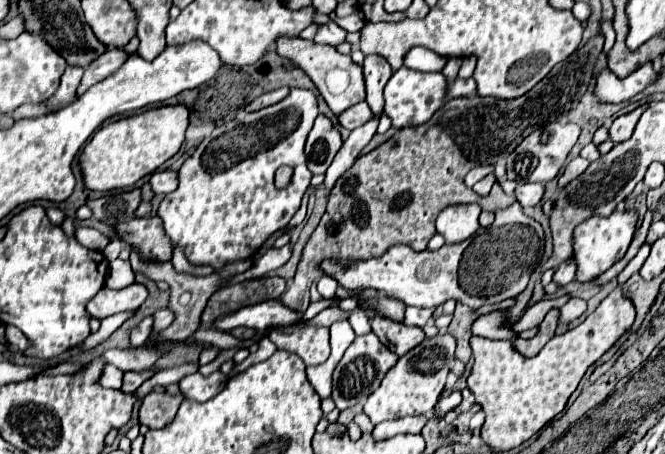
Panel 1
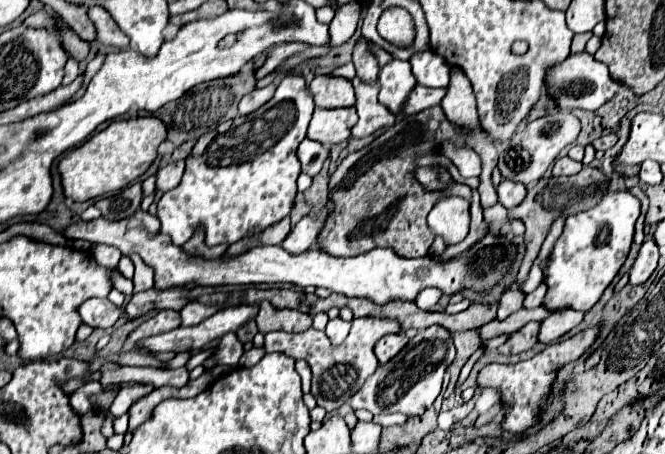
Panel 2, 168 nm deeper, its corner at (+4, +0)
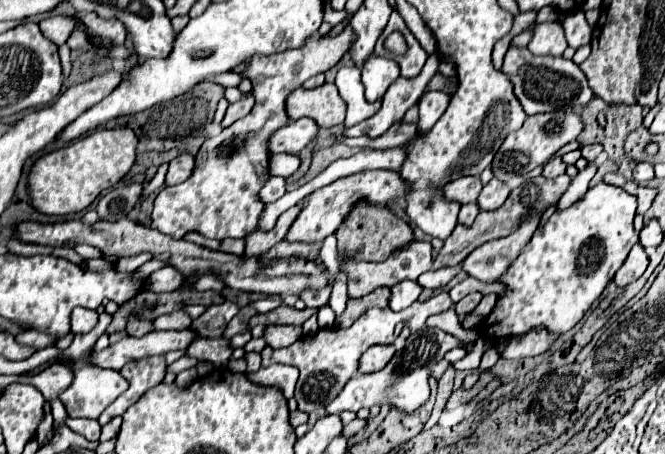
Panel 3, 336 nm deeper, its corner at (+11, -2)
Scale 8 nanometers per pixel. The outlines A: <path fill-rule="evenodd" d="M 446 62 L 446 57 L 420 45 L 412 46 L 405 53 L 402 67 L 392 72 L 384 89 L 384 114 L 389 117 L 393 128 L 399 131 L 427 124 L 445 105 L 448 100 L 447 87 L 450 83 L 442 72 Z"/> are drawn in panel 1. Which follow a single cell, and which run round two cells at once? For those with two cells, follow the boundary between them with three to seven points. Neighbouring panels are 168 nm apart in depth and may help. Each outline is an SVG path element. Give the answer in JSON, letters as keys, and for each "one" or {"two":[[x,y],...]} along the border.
{"A":{"two":[[402,67],[409,67],[419,71],[441,71]]}}

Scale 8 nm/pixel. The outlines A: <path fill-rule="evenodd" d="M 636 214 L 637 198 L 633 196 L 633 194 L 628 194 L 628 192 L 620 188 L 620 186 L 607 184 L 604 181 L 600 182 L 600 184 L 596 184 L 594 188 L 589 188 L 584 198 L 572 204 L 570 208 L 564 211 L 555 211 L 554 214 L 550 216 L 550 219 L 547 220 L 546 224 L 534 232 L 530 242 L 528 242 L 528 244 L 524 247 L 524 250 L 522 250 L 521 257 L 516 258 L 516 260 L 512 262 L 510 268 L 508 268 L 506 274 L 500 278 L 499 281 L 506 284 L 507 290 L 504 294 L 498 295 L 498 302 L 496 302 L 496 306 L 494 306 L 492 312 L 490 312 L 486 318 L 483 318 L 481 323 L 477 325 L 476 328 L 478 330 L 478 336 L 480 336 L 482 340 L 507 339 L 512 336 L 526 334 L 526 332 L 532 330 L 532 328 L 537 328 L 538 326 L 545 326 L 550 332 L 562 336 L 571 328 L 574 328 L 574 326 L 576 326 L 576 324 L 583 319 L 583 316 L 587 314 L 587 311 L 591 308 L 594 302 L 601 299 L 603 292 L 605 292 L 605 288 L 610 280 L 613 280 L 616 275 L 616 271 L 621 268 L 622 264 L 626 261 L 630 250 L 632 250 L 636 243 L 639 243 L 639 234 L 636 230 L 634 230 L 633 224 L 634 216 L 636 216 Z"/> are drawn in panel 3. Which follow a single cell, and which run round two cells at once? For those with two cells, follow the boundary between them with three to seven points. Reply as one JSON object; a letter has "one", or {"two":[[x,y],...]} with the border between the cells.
{"A":"one"}

